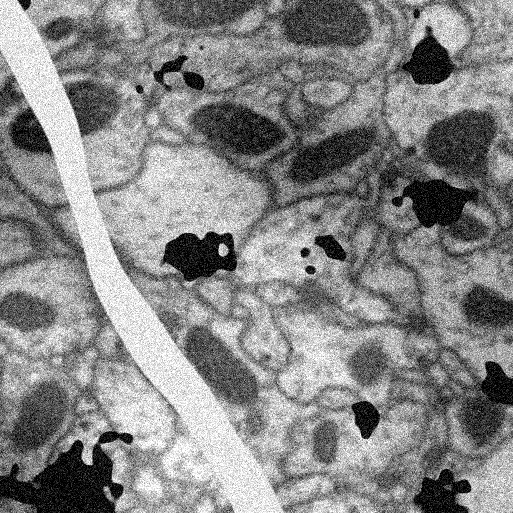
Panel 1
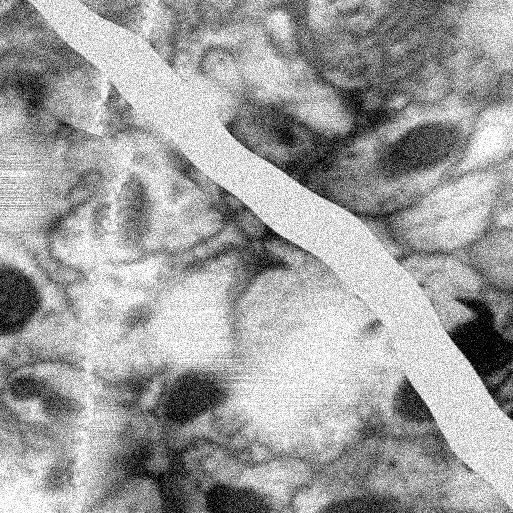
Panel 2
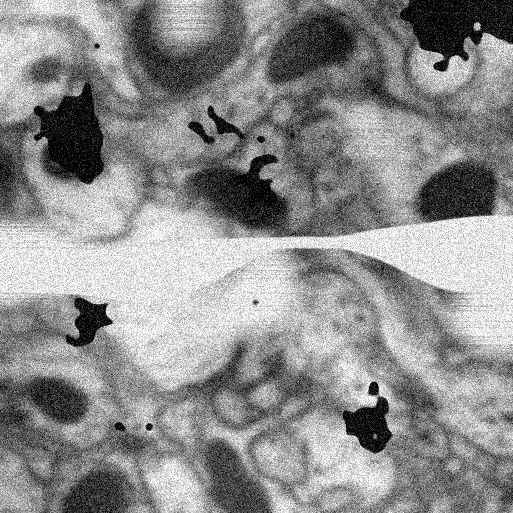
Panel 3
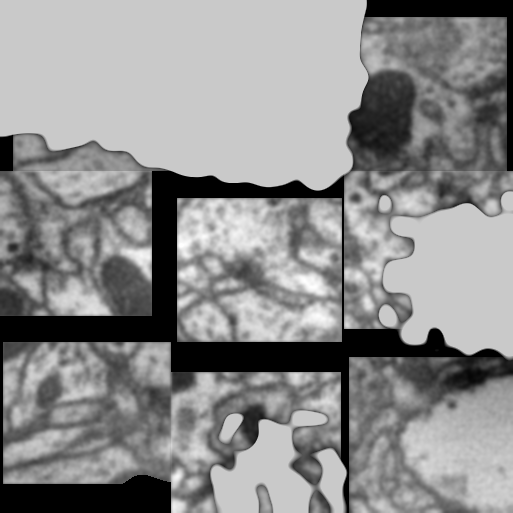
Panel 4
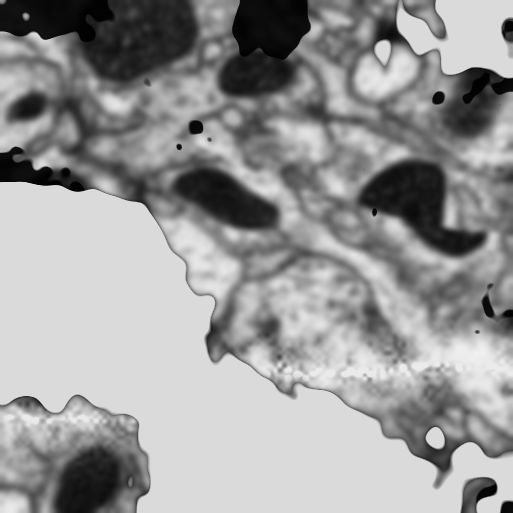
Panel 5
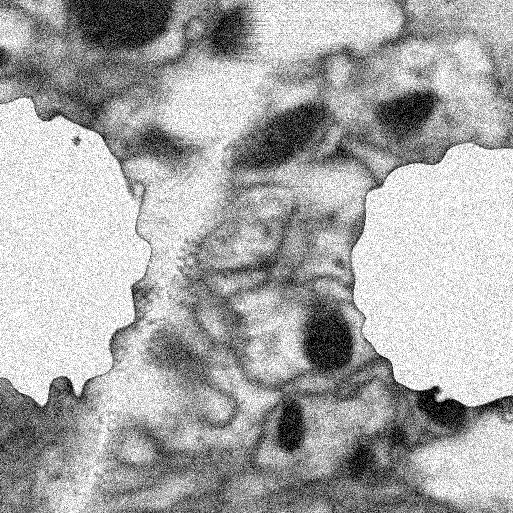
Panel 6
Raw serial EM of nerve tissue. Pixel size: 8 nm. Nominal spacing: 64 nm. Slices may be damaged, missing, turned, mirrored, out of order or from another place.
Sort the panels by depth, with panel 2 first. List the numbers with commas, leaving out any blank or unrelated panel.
2, 6, 1, 4, 3, 5

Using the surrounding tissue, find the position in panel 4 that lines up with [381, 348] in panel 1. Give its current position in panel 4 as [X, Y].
[318, 322]

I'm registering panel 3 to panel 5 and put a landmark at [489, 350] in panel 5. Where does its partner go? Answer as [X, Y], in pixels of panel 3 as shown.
[498, 385]

